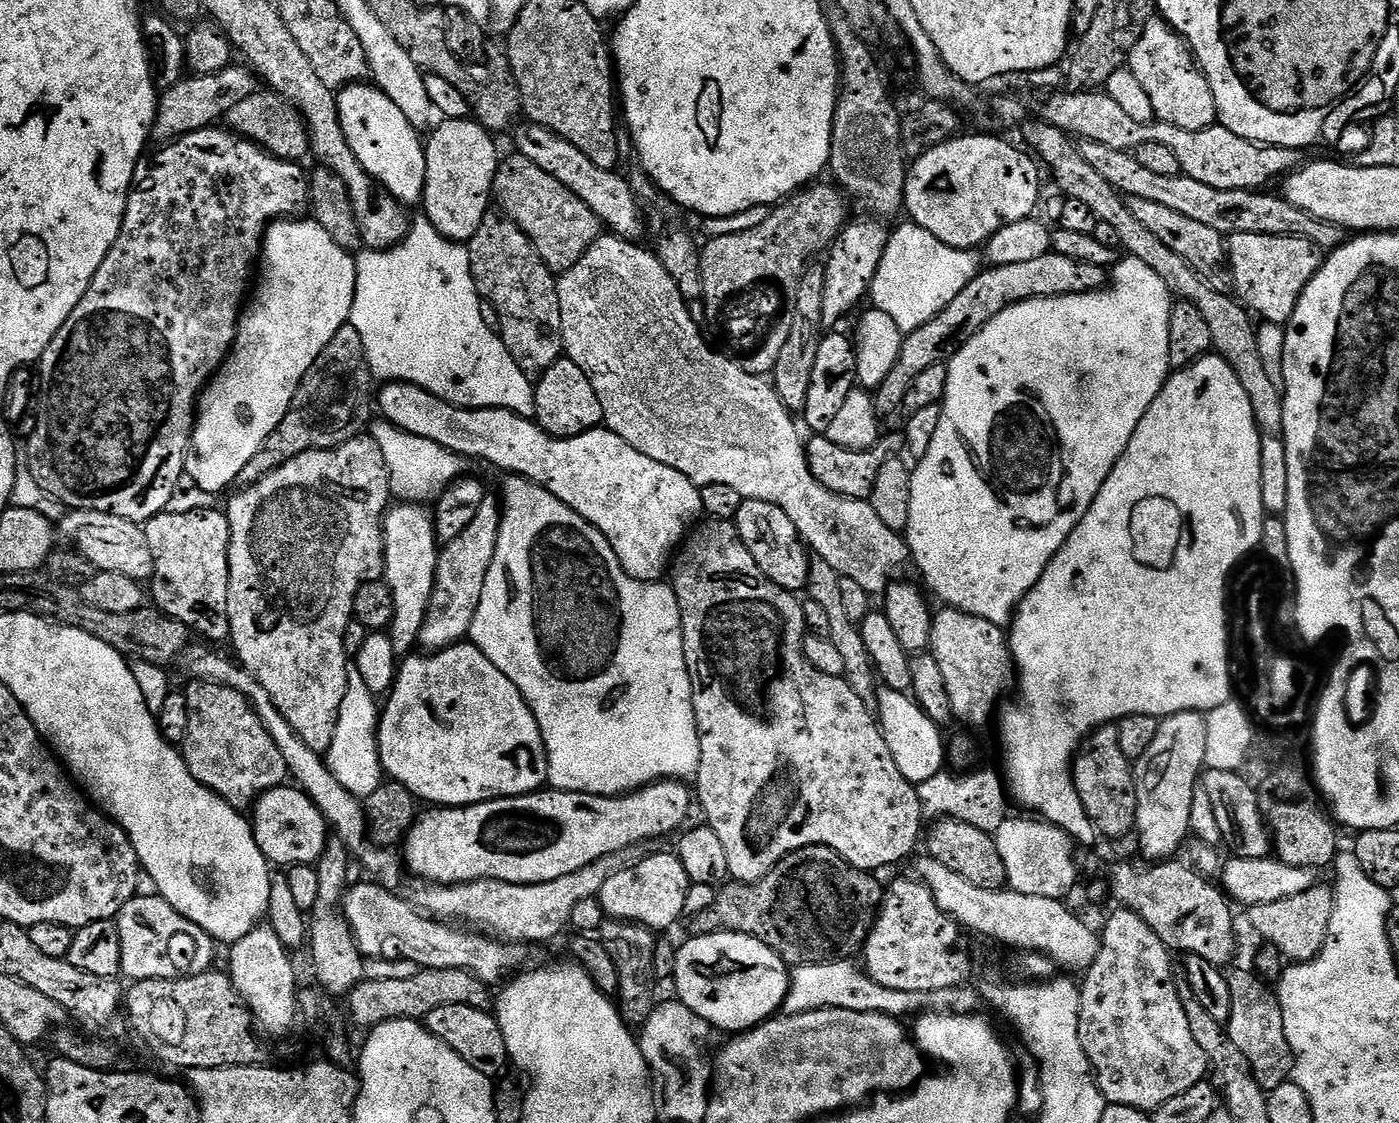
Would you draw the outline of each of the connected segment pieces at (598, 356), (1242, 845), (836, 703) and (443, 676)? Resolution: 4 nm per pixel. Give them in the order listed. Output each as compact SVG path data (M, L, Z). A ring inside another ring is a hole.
M601 234L586 250L586 254L582 254L582 258L578 258L578 262L574 262L574 266L570 266L570 270L566 270L556 282L556 293L562 314L563 355L574 361L578 370L582 370L582 374L586 374L586 378L590 378L590 386L594 386L594 394L598 394L598 402L602 402L603 427L618 434L618 438L622 438L622 442L630 442L630 446L634 446L634 450L638 450L638 454L646 454L646 458L654 458L654 462L662 462L666 466L678 470L678 474L686 474L686 478L690 478L690 482L694 482L700 488L705 488L711 484L731 486L732 489L738 490L738 494L742 494L745 500L761 500L777 504L786 514L786 518L790 518L790 522L794 522L800 539L815 555L830 562L830 566L834 566L834 570L841 577L845 576L858 582L858 586L862 586L862 590L866 590L869 594L883 594L889 584L893 583L895 576L892 575L904 563L906 565L909 563L910 553L905 537L886 526L871 508L868 500L851 500L845 496L834 494L830 490L826 490L826 486L822 486L814 478L814 474L810 474L805 441L803 439L800 441L800 432L796 429L795 422L792 421L793 413L781 402L773 385L765 377L757 376L755 371L742 370L742 366L735 364L731 356L723 351L720 351L721 353L715 352L704 341L704 336L700 333L700 328L696 325L691 310L688 309L691 308L689 301L682 298L674 278L670 278L670 274L666 274L666 266L662 266L655 251L648 249L647 252L646 249L639 248L638 245L639 243L626 240L623 236Z
M1205 767L1198 784L1206 790L1206 795L1210 798L1218 821L1218 834L1221 841L1229 840L1233 844L1231 855L1235 858L1266 860L1273 851L1272 833L1268 831L1268 824L1264 821L1264 815L1256 797L1257 789L1253 785L1251 788L1242 776L1239 771L1231 772Z
M708 518L697 523L679 545L670 568L670 576L671 572L670 587L678 598L678 610L682 614L684 657L692 683L692 705L700 747L700 765L694 777L694 796L698 801L698 808L704 811L704 816L708 819L705 820L707 827L712 828L714 834L718 834L718 842L722 842L722 854L726 854L728 876L741 884L756 884L782 858L811 844L826 846L837 852L850 866L871 873L875 873L876 868L888 868L891 864L906 859L908 855L911 857L917 851L916 843L919 845L922 840L920 819L925 819L926 816L924 809L920 807L920 799L916 793L917 785L902 778L902 770L898 770L894 757L890 755L890 746L886 746L886 738L880 733L877 717L870 711L869 705L864 704L862 698L854 694L854 690L850 690L850 686L843 678L822 674L822 670L815 668L806 658L806 629L804 615L800 609L801 601L793 593L774 586L774 582L770 582L770 578L766 578L766 574L758 570L758 562L750 558L736 525L731 520ZM756 691L764 692L764 696L750 701L748 708L744 708L744 692Z
M471 642L451 644L449 648L433 651L431 654L420 654L424 656L408 656L399 661L396 669L396 681L392 683L391 692L387 693L379 713L379 732L376 741L380 747L380 765L385 773L395 783L406 786L421 801L429 800L432 806L467 806L470 804L481 804L487 800L495 800L497 796L525 796L531 792L539 792L548 784L548 755L542 742L542 734L538 730L538 722L518 686L482 654L476 645Z

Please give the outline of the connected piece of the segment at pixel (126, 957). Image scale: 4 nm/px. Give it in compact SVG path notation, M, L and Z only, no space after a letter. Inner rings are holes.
M159 894L133 896L130 902L126 902L126 906L122 906L122 910L114 919L118 926L118 938L122 941L120 970L125 977L129 976L129 981L157 980L158 978L173 980L179 976L202 974L215 965L212 963L216 960L217 941L213 940L210 934L206 934L206 930L202 930L202 926L198 926L182 914L178 914L178 910L174 910L174 906L170 906L170 902L166 902Z

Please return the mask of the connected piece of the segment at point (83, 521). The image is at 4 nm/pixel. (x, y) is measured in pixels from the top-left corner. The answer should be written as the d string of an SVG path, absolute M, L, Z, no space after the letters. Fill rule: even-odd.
M73 509L58 523L58 530L76 542L75 547L95 564L97 571L118 572L141 582L151 579L153 555L141 525L102 511Z

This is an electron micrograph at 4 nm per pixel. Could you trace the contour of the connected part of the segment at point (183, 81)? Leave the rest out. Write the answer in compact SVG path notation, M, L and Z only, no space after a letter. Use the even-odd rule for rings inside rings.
M232 62L221 72L205 76L192 74L187 78L181 78L174 86L163 89L158 96L151 139L171 142L180 136L211 128L217 122L223 121L238 102L245 101L258 91L257 73L251 67L240 64Z

